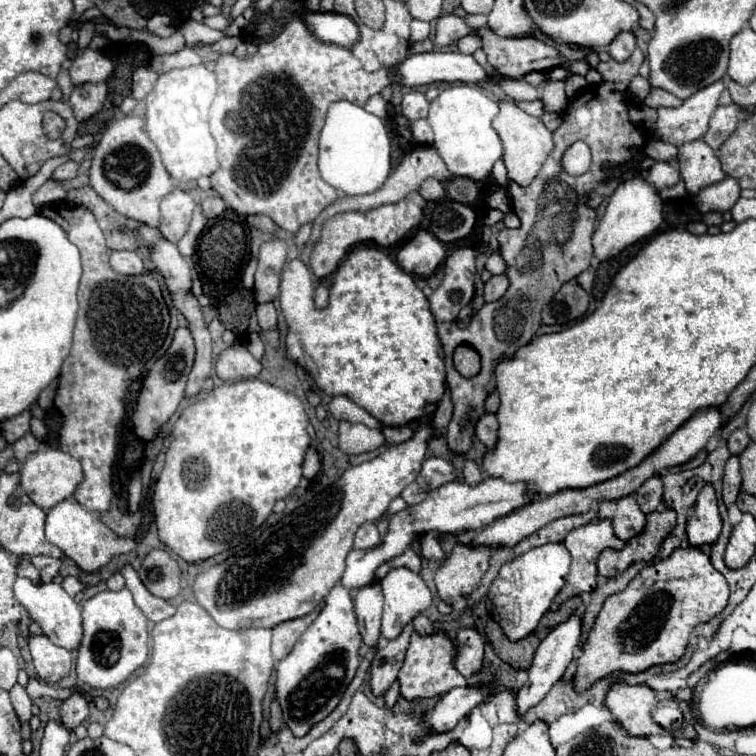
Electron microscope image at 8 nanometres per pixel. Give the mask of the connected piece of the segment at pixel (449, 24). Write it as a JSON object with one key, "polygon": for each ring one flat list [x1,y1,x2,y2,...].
{"polygon":[[453,13,451,15,441,15,437,19,433,43,435,43,435,47,441,49,441,47,447,47,451,43,457,43,461,37,471,35,471,33,473,33,471,27,467,27,467,23,461,17,457,17]]}

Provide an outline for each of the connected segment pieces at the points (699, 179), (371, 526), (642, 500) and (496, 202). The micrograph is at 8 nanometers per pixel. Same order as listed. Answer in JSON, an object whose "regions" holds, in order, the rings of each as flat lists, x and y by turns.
{"regions":[[[703,139,679,147,679,167,689,195,725,179,719,157]],[[365,523,357,529,353,549,371,549,377,547,379,543,381,543,381,533,377,531,375,523]],[[649,477,649,481,645,481,645,485,641,485,641,489,637,489,635,499,643,513,651,513,661,507,661,501,663,501,661,495,663,495,661,477]],[[499,187,499,191,495,191,495,193,491,193,491,207,499,209,501,213,511,211,511,201,509,201,509,195,503,187]]]}

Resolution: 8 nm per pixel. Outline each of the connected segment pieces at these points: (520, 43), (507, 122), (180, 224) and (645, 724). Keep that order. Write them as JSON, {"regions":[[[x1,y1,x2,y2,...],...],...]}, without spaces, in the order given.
{"regions":[[[489,27,479,35,483,39,489,65,505,77,521,79,529,71,567,65,567,59,561,57,553,45,539,41,537,37,497,37]],[[499,101,499,113,493,119,493,129,503,141,503,159,509,171,509,179,519,185,529,185,533,177,539,173,541,165,545,163,549,151,553,149,551,131,543,125,541,119,527,115,523,109,517,107,513,101]],[[173,189,163,201,161,201,161,221,159,221,159,231,173,243,177,243,189,223,191,215,195,209,195,201,189,197,187,191,183,189]],[[615,681,607,689,605,707,633,737,663,735,665,729,651,717,651,711,655,709,659,697,661,695,647,685,629,685,625,681]]]}

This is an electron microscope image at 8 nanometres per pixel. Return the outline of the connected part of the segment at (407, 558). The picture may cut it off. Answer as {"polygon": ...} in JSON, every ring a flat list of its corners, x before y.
{"polygon":[[409,547,403,555,399,555,399,557,395,557,393,561,381,565,381,567,375,571,375,577,385,577,387,571,391,571,391,569,395,569,395,567,407,567,407,569,411,569,411,571,417,573,417,571,421,569,421,557,415,553,413,547]]}

